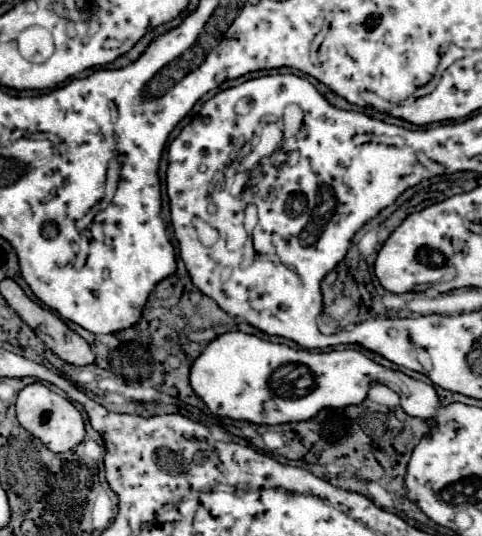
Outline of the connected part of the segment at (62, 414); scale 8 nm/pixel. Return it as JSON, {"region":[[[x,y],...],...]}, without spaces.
{"region":[[[39,381],[25,385],[19,391],[17,419],[27,431],[31,431],[41,443],[45,443],[55,453],[63,453],[63,451],[73,449],[85,437],[85,423],[83,423],[81,413],[75,409],[75,405],[71,401],[67,401],[65,397],[53,393],[49,387],[45,387]]]}

